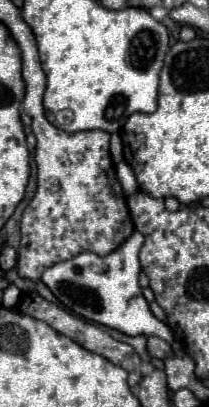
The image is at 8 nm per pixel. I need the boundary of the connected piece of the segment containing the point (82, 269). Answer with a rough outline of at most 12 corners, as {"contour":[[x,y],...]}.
{"contour":[[145,236],[83,252],[41,282],[65,308],[127,336],[175,342],[139,288]]}

